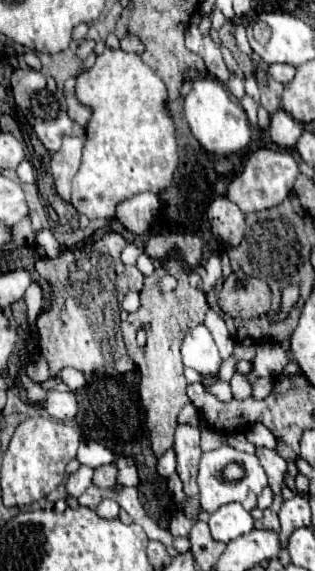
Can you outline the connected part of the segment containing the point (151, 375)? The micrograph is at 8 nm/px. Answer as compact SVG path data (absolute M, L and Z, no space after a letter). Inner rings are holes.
M173 260L173 276L177 280L177 286L171 292L161 292L159 274L147 276L145 286L141 290L141 308L137 312L129 314L127 320L121 324L129 356L133 358L133 362L137 364L137 368L141 372L139 396L141 396L141 404L147 412L147 428L149 428L149 434L151 434L151 450L157 458L161 454L165 454L169 448L173 448L177 414L189 402L189 398L185 394L187 380L183 376L181 338L187 334L191 320L193 320L193 326L203 322L205 310L207 310L207 302L205 302L203 292L189 286L187 274L181 272L179 260ZM141 326L149 326L145 346L137 346L137 340L135 340L137 330Z

